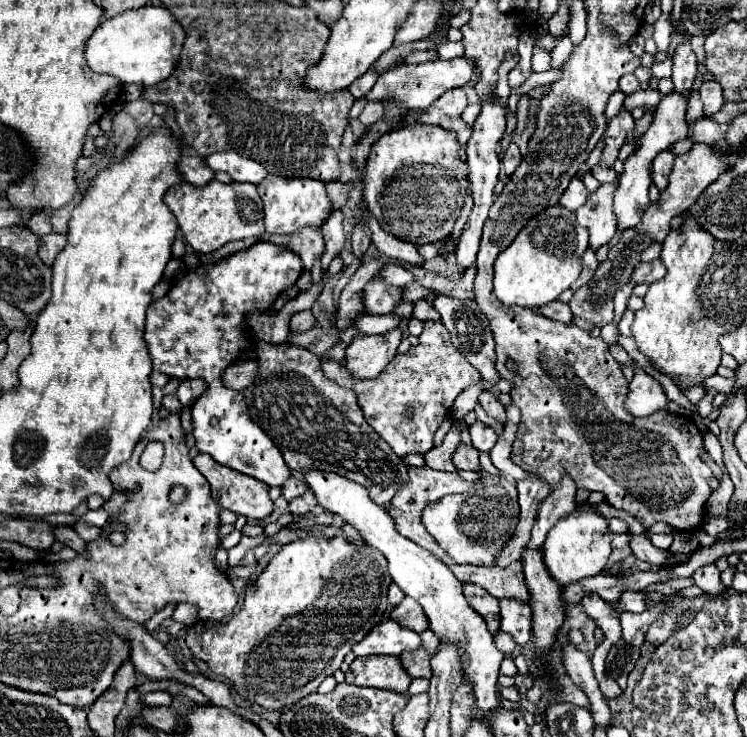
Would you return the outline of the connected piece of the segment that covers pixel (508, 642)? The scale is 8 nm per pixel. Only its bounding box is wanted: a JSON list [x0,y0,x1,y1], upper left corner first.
[492,630,516,654]

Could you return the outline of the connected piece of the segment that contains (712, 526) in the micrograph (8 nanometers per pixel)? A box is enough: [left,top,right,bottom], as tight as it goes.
[706,518,730,536]

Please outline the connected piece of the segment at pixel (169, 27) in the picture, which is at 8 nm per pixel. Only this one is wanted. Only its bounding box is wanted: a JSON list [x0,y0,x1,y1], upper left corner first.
[86,6,186,86]

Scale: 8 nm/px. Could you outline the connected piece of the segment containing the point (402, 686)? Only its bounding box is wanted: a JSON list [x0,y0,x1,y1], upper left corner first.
[346,656,410,692]

